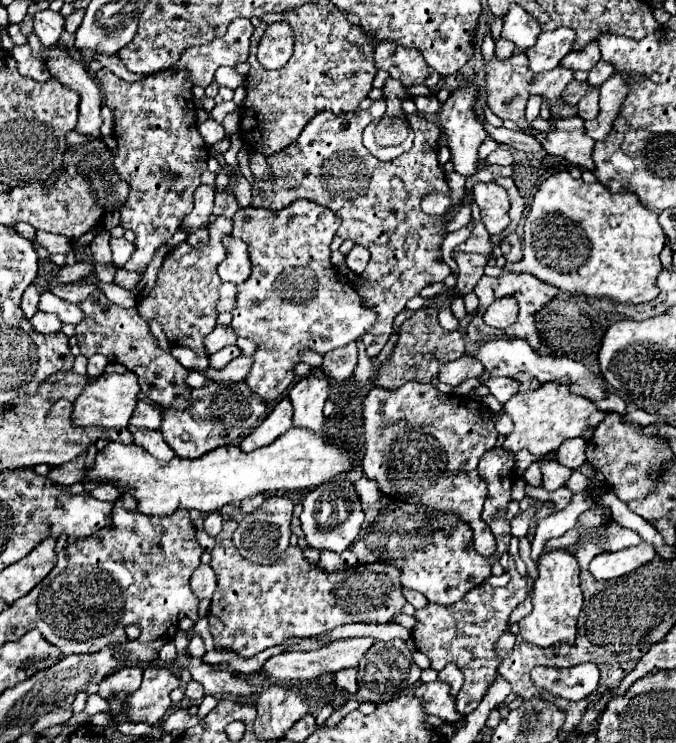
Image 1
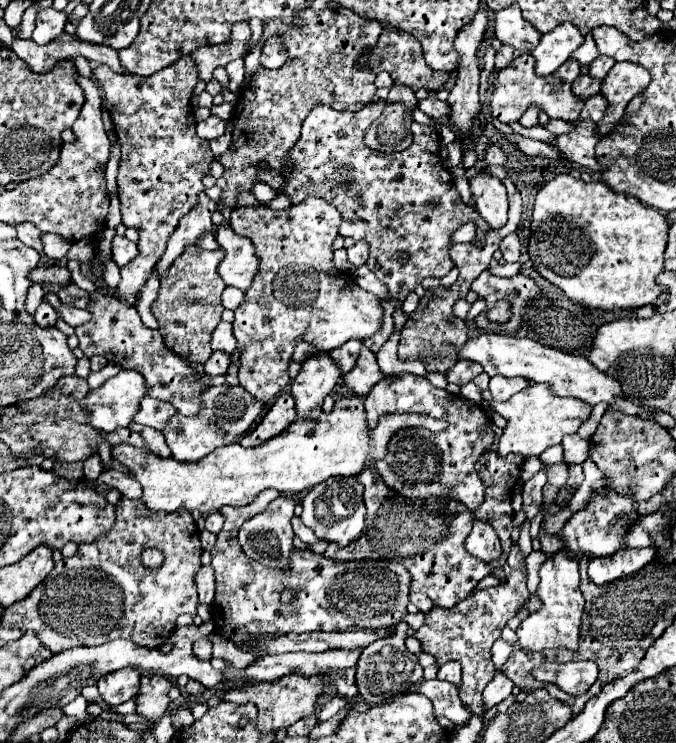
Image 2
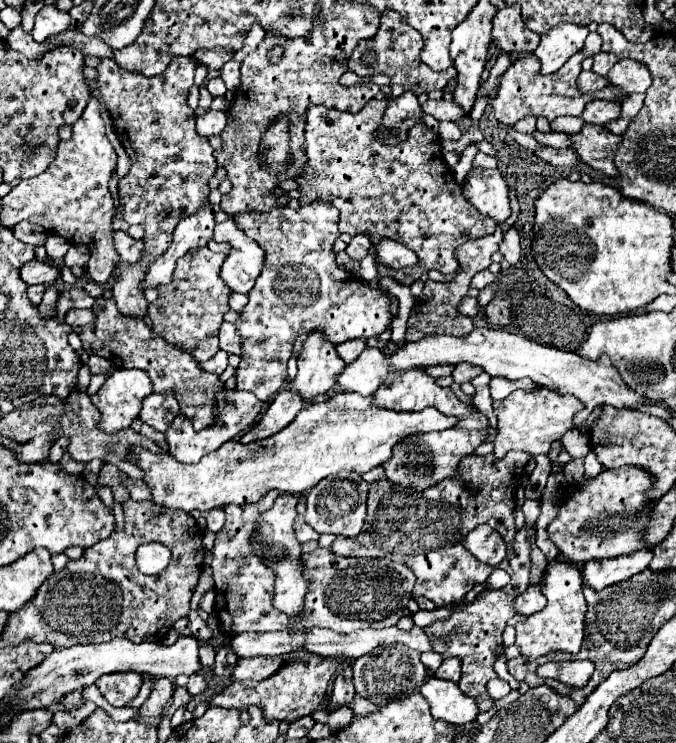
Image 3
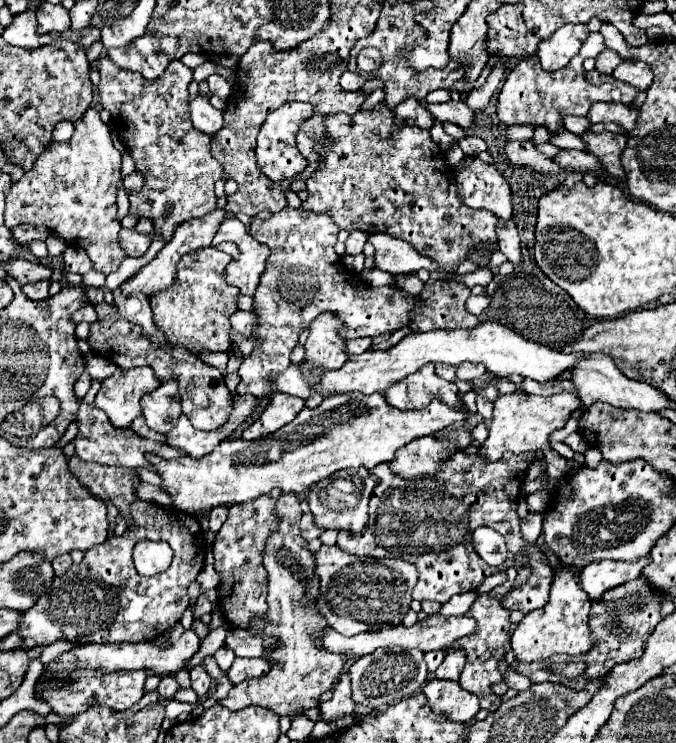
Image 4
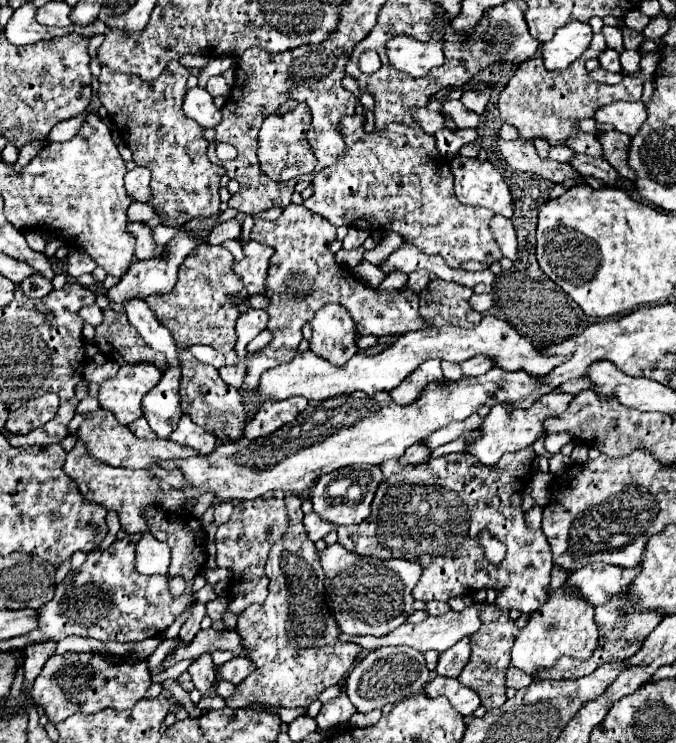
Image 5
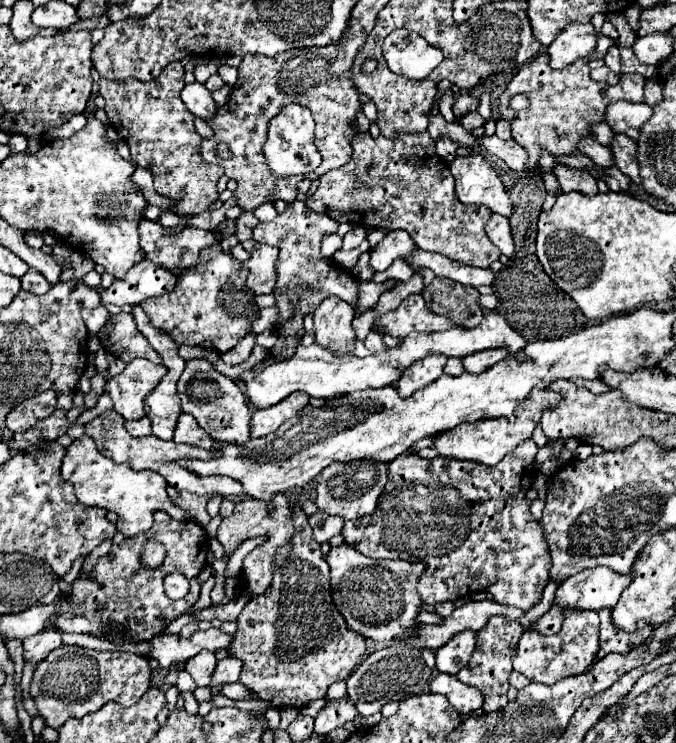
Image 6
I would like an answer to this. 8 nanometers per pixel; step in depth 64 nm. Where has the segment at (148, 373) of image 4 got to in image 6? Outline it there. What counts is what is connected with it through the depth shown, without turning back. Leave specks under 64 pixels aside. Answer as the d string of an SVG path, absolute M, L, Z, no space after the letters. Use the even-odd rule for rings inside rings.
M146 358L132 360L122 374L110 378L104 390L110 394L114 402L114 410L124 416L124 420L138 420L144 416L144 400L156 384L160 384L160 376L164 376L168 368L164 364L154 364Z

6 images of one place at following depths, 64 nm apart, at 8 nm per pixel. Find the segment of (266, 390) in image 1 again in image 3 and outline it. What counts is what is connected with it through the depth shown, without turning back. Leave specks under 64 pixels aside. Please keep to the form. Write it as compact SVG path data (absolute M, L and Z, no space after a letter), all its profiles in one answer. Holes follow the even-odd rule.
M318 202L296 210L284 206L270 212L246 212L236 214L234 220L266 252L264 270L248 294L250 300L236 326L244 340L242 362L236 370L238 390L248 390L262 402L282 390L286 362L300 334L322 330L330 342L340 344L354 338L374 338L392 326L392 296L370 288L354 274L351 278L350 272L336 264L333 246L340 232L336 224L338 210L332 204Z

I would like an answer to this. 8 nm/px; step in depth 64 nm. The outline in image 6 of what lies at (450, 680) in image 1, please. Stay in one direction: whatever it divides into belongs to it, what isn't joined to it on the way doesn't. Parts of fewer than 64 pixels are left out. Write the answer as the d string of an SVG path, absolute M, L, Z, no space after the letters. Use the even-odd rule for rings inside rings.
M458 632L444 648L436 652L436 668L446 674L458 674L470 660L476 648L476 632Z

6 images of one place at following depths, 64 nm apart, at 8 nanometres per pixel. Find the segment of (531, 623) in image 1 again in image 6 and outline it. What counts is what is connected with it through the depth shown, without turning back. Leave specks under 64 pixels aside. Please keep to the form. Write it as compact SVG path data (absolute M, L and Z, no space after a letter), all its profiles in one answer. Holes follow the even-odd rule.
M568 612L562 630L554 636L540 636L538 632L526 630L516 646L516 660L514 670L524 674L530 682L540 684L556 684L558 680L582 674L594 662L598 652L598 612Z

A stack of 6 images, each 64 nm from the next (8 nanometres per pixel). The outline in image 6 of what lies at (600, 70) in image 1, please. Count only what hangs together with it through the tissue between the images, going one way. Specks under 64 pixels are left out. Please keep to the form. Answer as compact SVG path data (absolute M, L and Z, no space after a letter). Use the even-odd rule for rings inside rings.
M612 46L612 48L608 50L608 54L604 56L604 62L606 62L606 66L608 66L612 72L620 74L620 48L618 48L618 46Z

